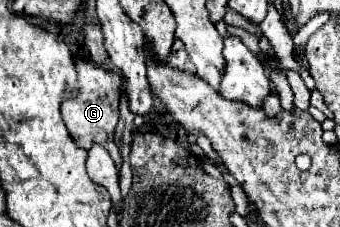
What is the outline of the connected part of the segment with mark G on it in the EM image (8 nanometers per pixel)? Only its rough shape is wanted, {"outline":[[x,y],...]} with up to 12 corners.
{"outline":[[75,58],[79,94],[61,104],[81,148],[101,144],[121,166],[117,72]]}

